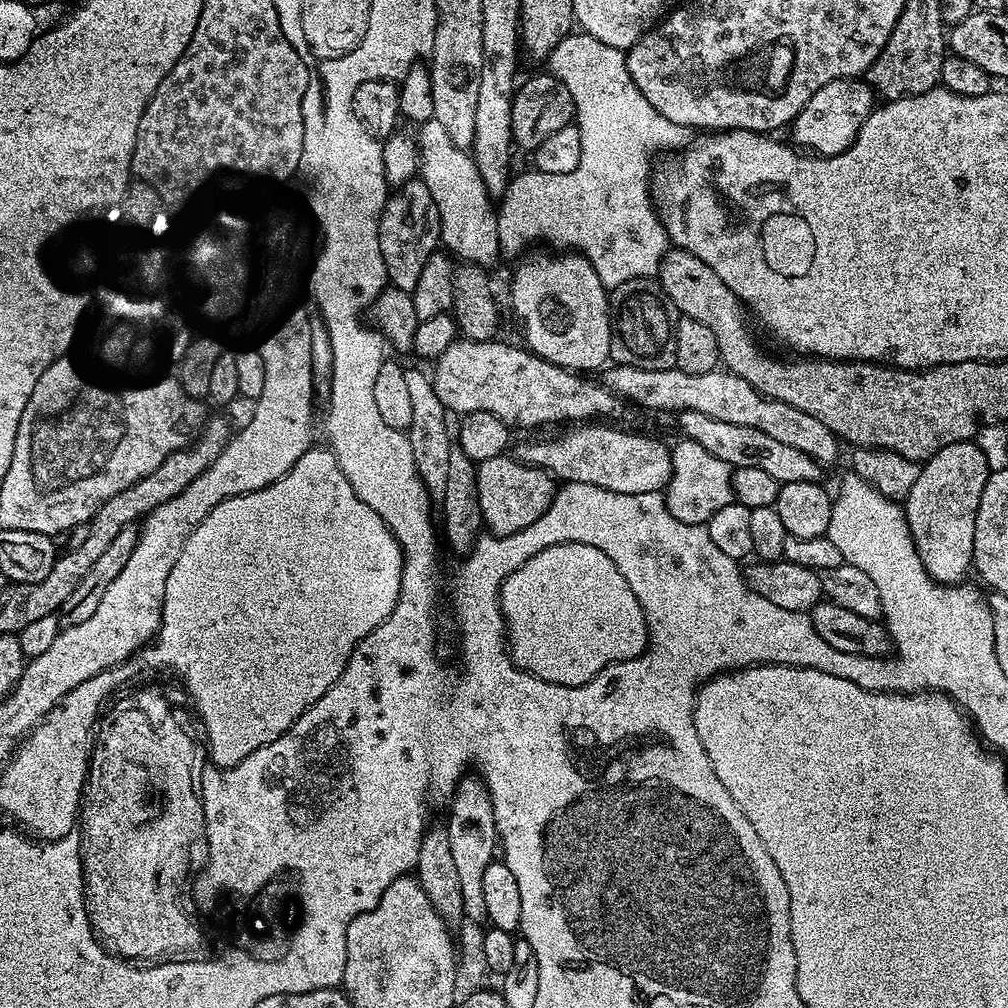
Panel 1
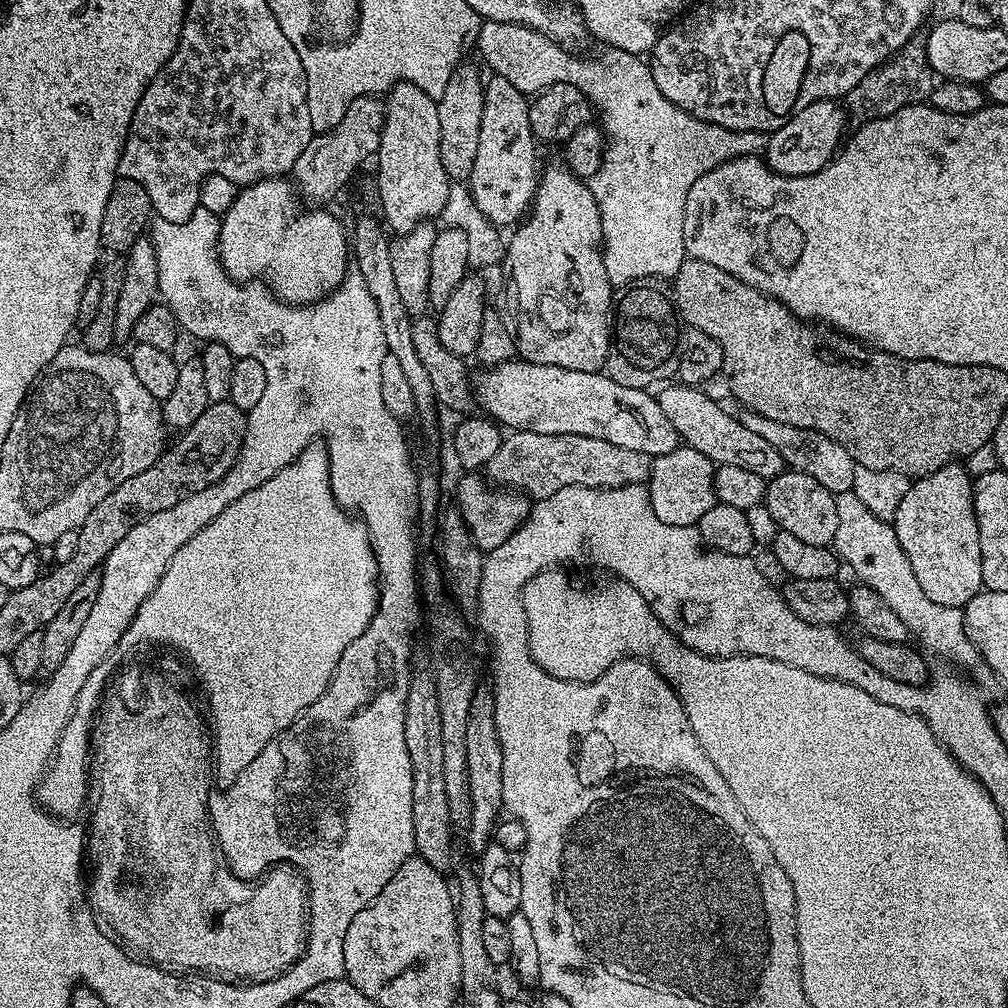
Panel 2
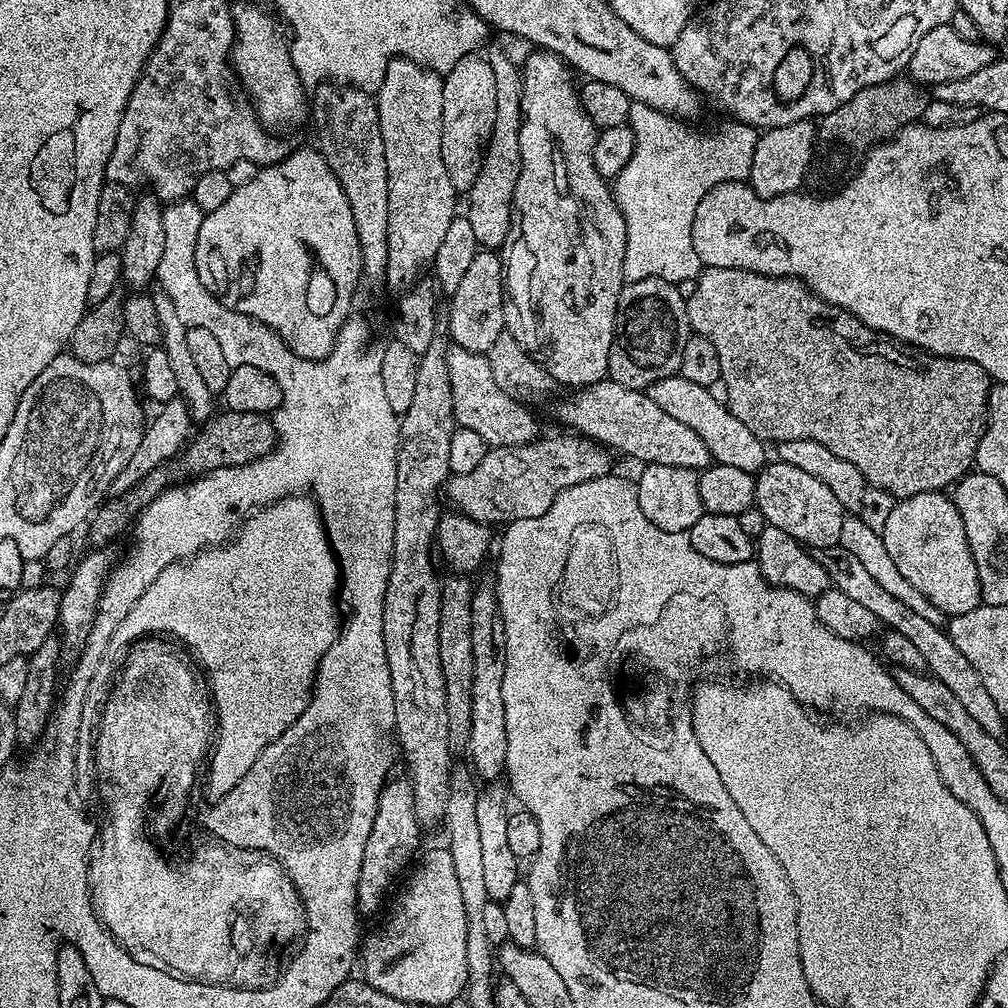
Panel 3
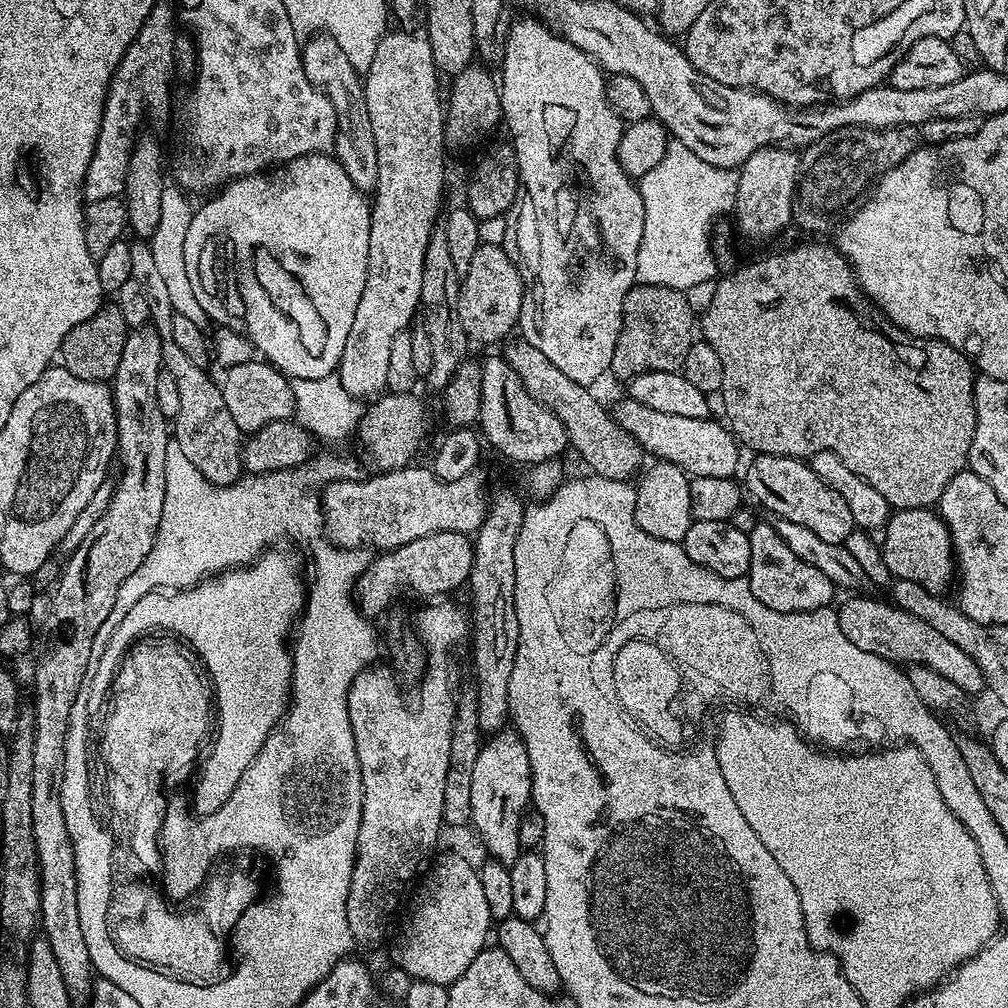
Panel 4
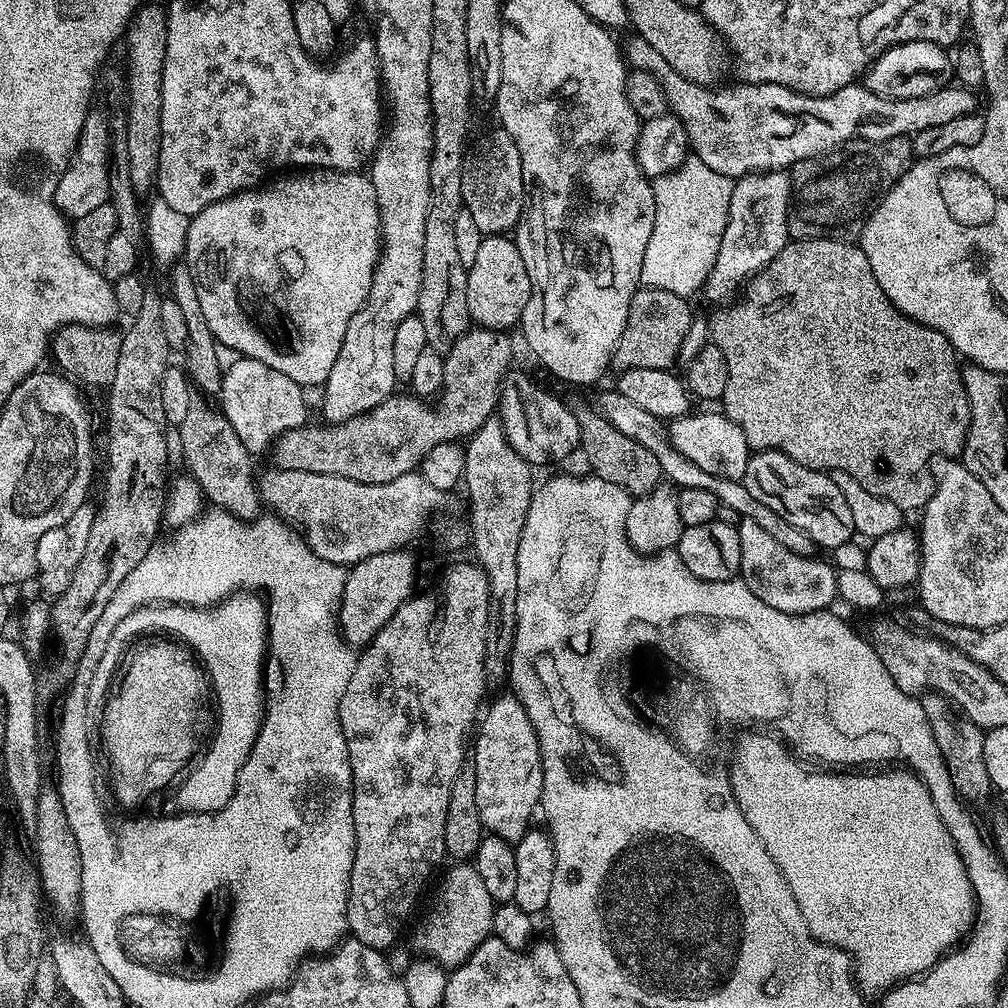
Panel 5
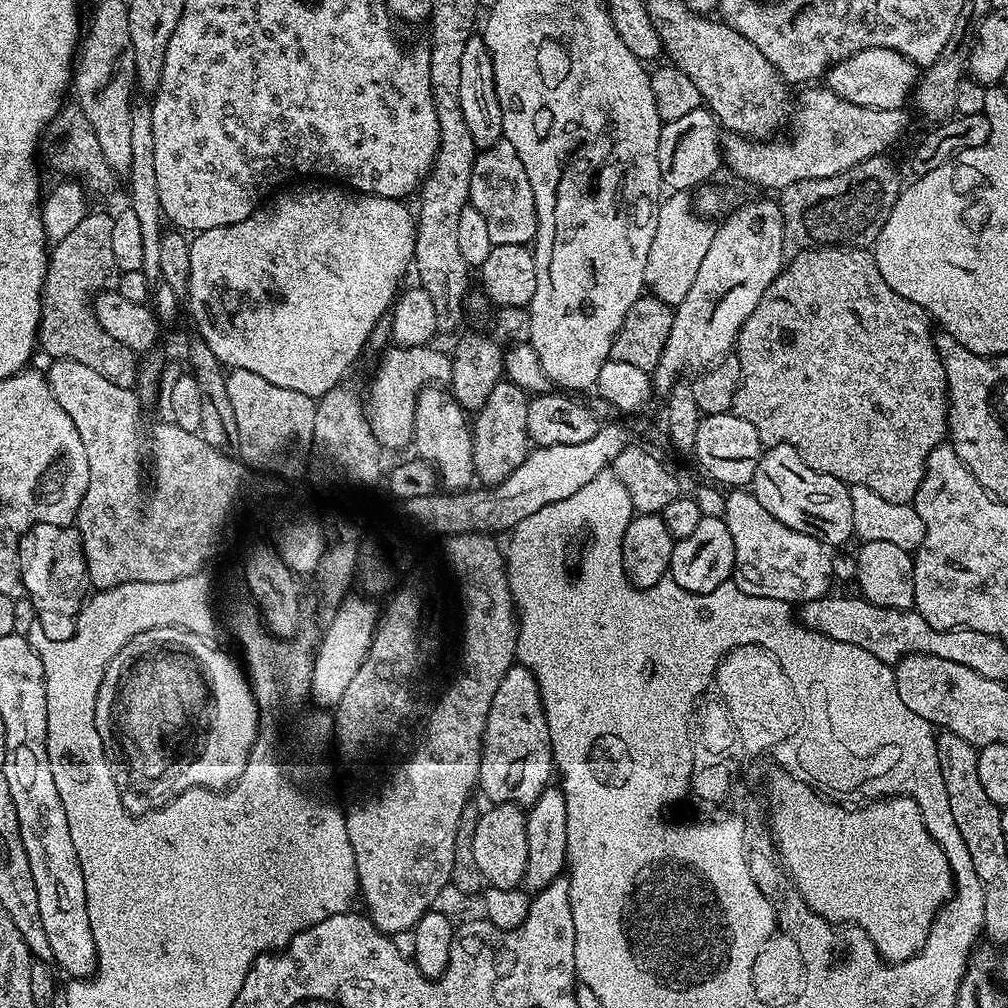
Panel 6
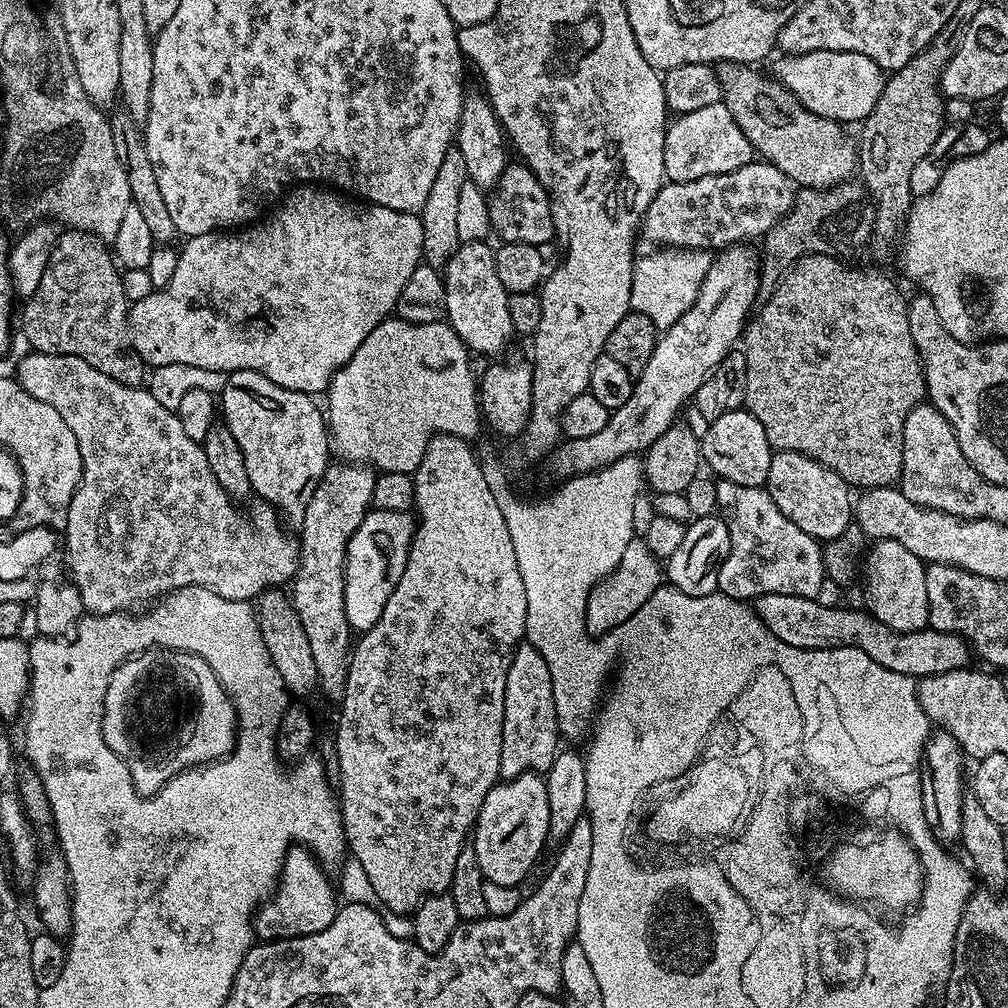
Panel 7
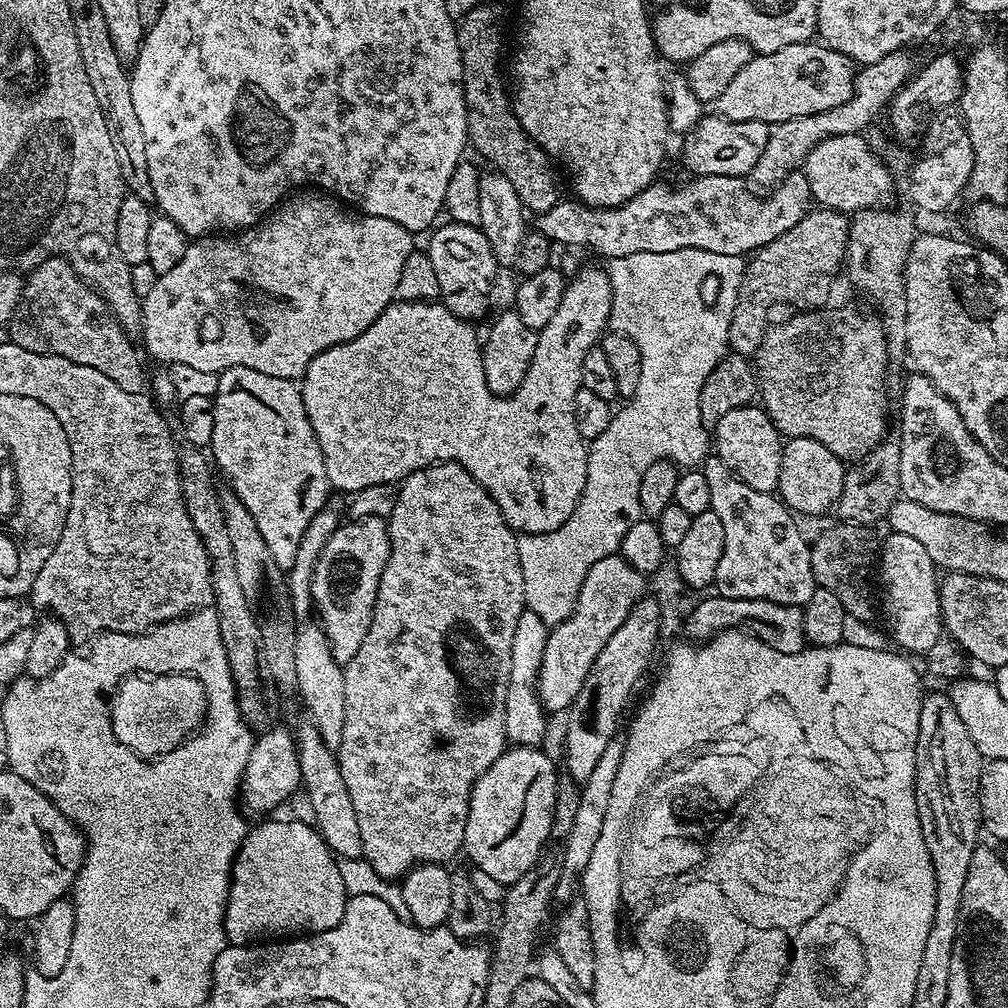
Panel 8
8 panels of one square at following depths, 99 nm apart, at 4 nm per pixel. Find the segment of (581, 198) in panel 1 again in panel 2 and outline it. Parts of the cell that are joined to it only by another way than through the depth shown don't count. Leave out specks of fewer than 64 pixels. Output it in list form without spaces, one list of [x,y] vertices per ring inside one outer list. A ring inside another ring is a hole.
[[[485,20],[481,23],[480,33],[476,39],[475,47],[480,48],[480,56],[489,64],[491,71],[495,75],[506,78],[507,81],[515,87],[515,89],[532,94],[537,91],[536,80],[544,80],[543,82],[551,82],[553,84],[569,84],[575,88],[580,88],[582,94],[586,94],[592,101],[595,111],[598,113],[599,123],[602,125],[602,131],[606,137],[606,147],[604,149],[604,161],[598,171],[590,177],[590,187],[592,193],[596,195],[596,199],[600,201],[600,215],[604,218],[604,265],[606,266],[606,274],[610,278],[610,282],[614,286],[627,286],[638,280],[651,280],[653,278],[674,278],[678,274],[678,270],[682,266],[682,262],[686,258],[684,250],[684,215],[686,214],[686,198],[691,194],[692,189],[701,183],[700,175],[703,172],[708,174],[715,173],[719,164],[724,164],[727,160],[737,160],[739,156],[754,156],[763,153],[768,147],[768,136],[762,132],[754,130],[742,130],[735,132],[734,130],[726,130],[726,126],[718,126],[711,124],[705,120],[694,118],[686,110],[682,110],[678,106],[674,106],[670,102],[670,98],[666,98],[666,94],[662,94],[662,90],[658,90],[658,86],[652,77],[651,67],[647,63],[644,64],[639,55],[631,52],[616,52],[608,54],[605,60],[587,60],[584,56],[575,56],[575,51],[569,50],[565,45],[560,44],[557,40],[552,40],[548,36],[543,36],[541,32],[535,32],[532,28],[527,28],[521,24],[511,24],[510,22],[494,22],[493,20]]]

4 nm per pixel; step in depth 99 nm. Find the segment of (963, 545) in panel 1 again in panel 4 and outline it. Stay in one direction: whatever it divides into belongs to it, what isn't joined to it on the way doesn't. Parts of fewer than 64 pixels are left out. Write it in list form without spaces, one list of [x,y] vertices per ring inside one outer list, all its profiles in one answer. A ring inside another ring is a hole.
[[[901,508],[889,515],[888,523],[882,529],[882,551],[884,553],[884,565],[895,579],[910,579],[918,582],[925,590],[932,593],[943,593],[943,588],[954,580],[954,553],[952,551],[952,535],[948,533],[944,519],[939,511],[932,508]]]

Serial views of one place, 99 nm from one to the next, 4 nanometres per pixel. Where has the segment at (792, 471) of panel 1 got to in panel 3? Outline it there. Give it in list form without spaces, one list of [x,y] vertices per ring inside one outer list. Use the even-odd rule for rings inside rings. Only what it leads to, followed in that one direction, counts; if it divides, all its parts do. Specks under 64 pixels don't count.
[[[677,374],[654,382],[646,391],[654,406],[659,406],[665,414],[670,414],[670,418],[690,426],[690,430],[694,430],[694,434],[698,434],[698,438],[706,442],[706,450],[715,463],[735,466],[737,470],[753,474],[764,467],[765,441],[758,439],[750,426],[738,422],[727,403],[721,397],[719,400],[712,388],[703,388],[698,386],[698,382],[690,382],[690,378]]]

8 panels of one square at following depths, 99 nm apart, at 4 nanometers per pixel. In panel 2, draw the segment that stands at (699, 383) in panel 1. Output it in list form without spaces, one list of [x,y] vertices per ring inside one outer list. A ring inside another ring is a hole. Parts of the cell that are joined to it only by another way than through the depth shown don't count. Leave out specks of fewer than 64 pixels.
[[[747,410],[741,411],[739,418],[746,426],[746,430],[754,430],[754,434],[766,438],[766,442],[770,442],[770,446],[774,446],[774,450],[782,454],[785,465],[791,471],[810,474],[810,478],[822,482],[822,486],[826,486],[826,490],[830,490],[833,494],[852,491],[854,470],[857,466],[854,458],[850,458],[850,454],[846,454],[842,446],[826,438],[826,434],[818,430],[790,426],[786,422],[774,422],[770,418],[762,418],[762,414]]]

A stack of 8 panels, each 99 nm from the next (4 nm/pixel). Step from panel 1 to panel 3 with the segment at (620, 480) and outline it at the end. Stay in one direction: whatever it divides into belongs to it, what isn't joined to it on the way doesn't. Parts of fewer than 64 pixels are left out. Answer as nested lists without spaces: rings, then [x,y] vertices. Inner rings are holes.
[[[564,434],[568,436],[548,436],[543,438],[537,438],[526,444],[511,444],[505,448],[493,448],[489,447],[486,458],[482,458],[482,462],[474,470],[470,470],[470,474],[462,474],[461,476],[452,476],[446,485],[446,500],[453,504],[457,513],[474,518],[480,524],[486,524],[489,526],[509,525],[513,524],[515,520],[521,520],[522,518],[538,518],[538,514],[546,514],[546,510],[550,510],[550,506],[554,502],[554,498],[558,498],[558,494],[562,494],[562,490],[566,490],[570,486],[578,486],[582,482],[590,482],[594,478],[602,478],[609,475],[613,471],[612,459],[614,459],[613,453],[609,449],[597,444],[595,441],[587,439],[579,434]]]

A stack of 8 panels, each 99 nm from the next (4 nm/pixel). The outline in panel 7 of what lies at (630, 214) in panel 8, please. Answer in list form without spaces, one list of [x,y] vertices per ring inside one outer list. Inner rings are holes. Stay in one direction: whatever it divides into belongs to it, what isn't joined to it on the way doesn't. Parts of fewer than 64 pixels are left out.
[[[753,160],[732,172],[706,175],[691,182],[669,181],[660,188],[647,207],[640,234],[643,239],[645,237],[656,243],[656,246],[664,245],[682,250],[723,250],[733,244],[751,241],[750,238],[767,235],[792,208],[795,193],[795,187],[789,177],[774,165],[762,160]],[[509,163],[505,167],[499,182],[489,195],[492,232],[503,243],[526,243],[541,247],[548,241],[551,243],[555,237],[548,192],[527,165],[515,163]]]

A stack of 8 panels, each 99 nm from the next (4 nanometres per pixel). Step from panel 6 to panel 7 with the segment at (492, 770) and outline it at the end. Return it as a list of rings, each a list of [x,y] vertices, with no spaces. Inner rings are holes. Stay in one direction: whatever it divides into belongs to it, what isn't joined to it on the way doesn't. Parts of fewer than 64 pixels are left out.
[[[527,642],[516,645],[510,670],[506,674],[506,698],[502,718],[502,758],[500,774],[504,780],[513,780],[524,772],[547,773],[554,762],[560,744],[561,721],[556,719],[554,686],[550,666],[538,650]]]

